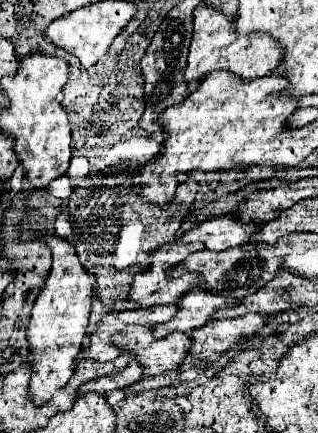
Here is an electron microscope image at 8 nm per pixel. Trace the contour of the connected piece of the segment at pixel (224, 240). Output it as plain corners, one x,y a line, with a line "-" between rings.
220,216
190,228
176,242
180,244
202,242
208,250
220,252
232,246
246,244
248,236
252,236
252,232
256,232
258,228
260,224
236,224
236,220
228,220
228,216

